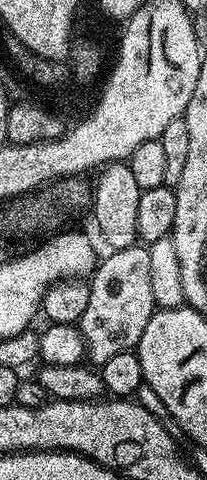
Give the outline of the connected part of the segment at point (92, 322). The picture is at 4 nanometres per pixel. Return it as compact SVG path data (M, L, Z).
M140 244L106 252L89 279L90 302L78 321L84 337L86 356L100 365L120 351L136 348L143 330L156 310L151 292L151 255Z

